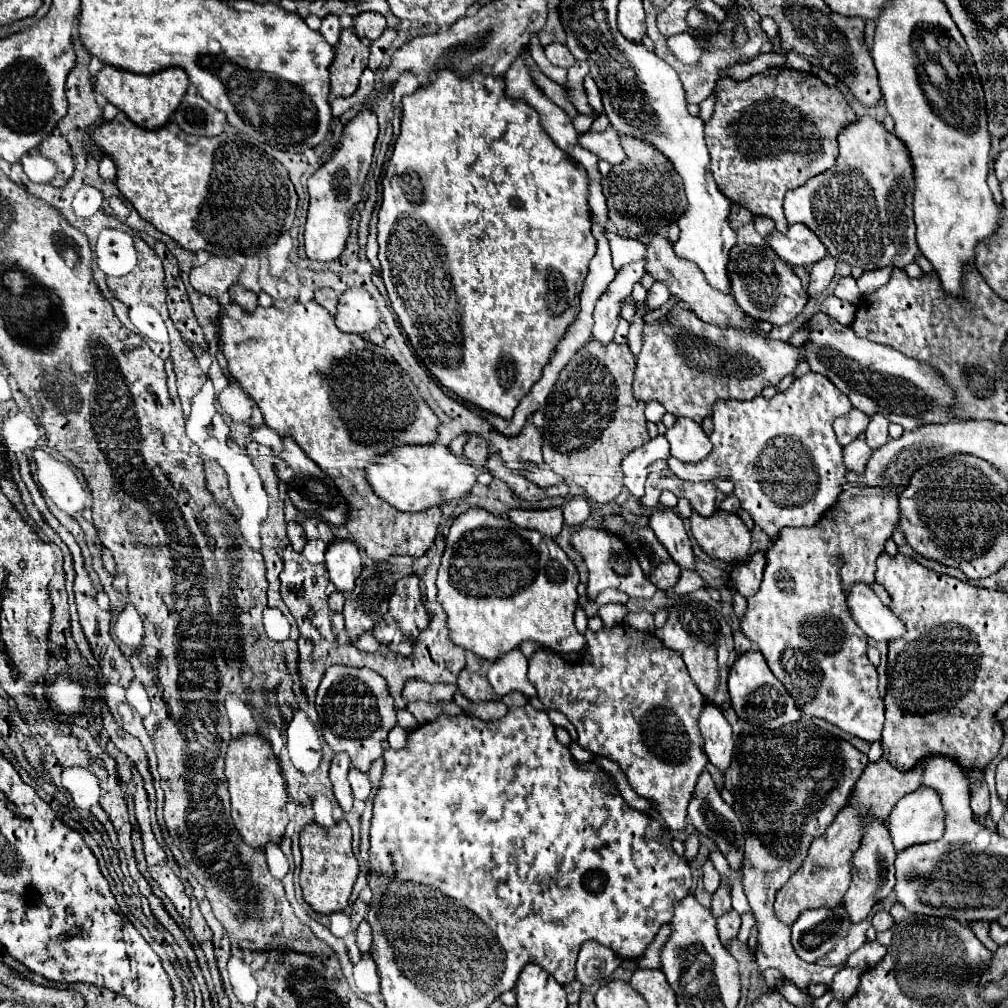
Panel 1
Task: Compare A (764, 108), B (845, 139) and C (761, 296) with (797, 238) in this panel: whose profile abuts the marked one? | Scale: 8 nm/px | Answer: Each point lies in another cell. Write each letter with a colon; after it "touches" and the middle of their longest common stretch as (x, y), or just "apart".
A: touches (781, 231)
B: touches (814, 233)
C: touches (779, 256)

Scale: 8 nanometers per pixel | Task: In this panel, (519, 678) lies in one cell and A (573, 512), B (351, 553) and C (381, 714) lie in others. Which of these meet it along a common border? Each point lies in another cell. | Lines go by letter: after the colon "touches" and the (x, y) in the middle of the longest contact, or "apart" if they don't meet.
A: apart
B: apart
C: apart

